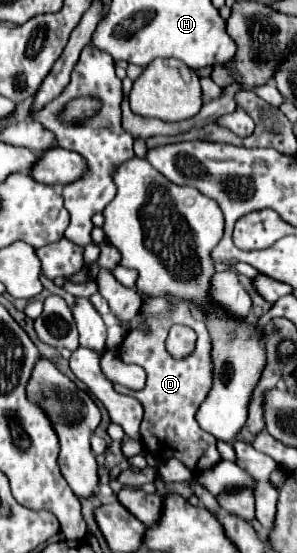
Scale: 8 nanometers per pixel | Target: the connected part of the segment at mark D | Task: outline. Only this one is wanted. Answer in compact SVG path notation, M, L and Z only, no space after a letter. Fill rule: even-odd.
M152 297L152 301L146 303L146 307L142 307L142 315L146 315L148 329L146 331L130 329L118 347L118 355L124 363L136 363L146 371L146 375L148 375L146 387L140 391L134 391L124 385L114 385L114 389L124 395L134 395L142 403L144 419L140 425L140 439L144 443L144 449L150 455L156 457L158 461L166 461L166 459L174 457L174 459L182 461L194 475L200 475L204 471L214 469L222 461L222 457L216 449L216 439L210 433L202 431L198 427L198 423L194 421L194 415L196 415L200 403L206 399L206 395L212 387L210 335L206 331L206 325L190 315L190 309L186 307L184 301L170 307L170 303L166 303L166 299ZM174 323L188 325L198 335L196 349L186 359L174 359L164 347L168 331Z

